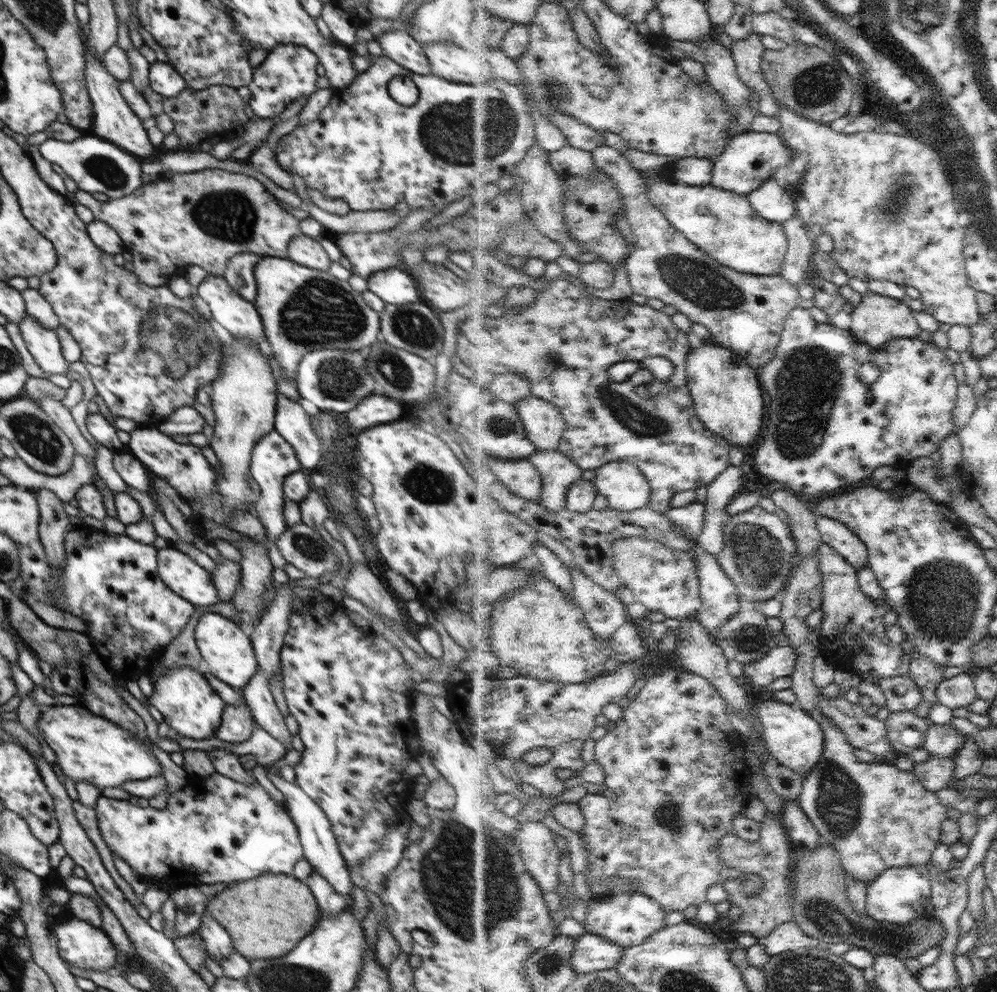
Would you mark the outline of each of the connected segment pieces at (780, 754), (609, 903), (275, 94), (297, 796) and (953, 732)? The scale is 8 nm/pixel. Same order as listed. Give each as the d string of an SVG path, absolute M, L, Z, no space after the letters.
M766 700L755 706L756 714L763 724L765 741L772 754L785 766L796 770L800 775L809 774L825 756L826 735L822 723L812 713L799 704Z
M618 894L612 898L594 896L594 900L594 904L587 907L587 930L624 948L629 949L644 944L653 934L667 926L669 912L662 903L650 897L624 898Z
M278 44L267 52L264 61L253 68L253 79L248 85L251 92L250 108L255 116L274 118L279 116L296 98L312 96L316 92L316 66L318 56L306 46Z
M277 762L272 763L266 767L268 770L268 778L272 781L272 784L282 792L282 796L285 798L285 804L289 810L290 817L294 820L294 824L298 829L300 842L302 843L302 850L304 851L304 859L306 859L313 870L318 871L324 878L328 880L328 883L342 895L346 895L347 898L354 896L354 883L350 879L350 874L346 869L346 863L343 859L342 853L336 837L334 836L330 821L328 817L322 811L322 807L318 806L314 799L306 795L306 792L302 790L297 783L290 783L283 777L280 777Z
M952 723L932 724L928 726L924 747L938 757L954 757L958 748L966 742L966 735L960 733Z

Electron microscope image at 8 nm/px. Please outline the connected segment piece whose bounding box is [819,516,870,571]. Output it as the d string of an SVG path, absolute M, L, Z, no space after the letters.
M821 516L819 528L826 543L831 544L860 571L870 565L869 546L845 522Z

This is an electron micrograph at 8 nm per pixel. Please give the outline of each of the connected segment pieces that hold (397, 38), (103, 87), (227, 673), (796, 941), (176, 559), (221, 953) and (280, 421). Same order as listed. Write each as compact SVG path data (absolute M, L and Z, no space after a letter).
M405 27L384 32L377 39L384 56L415 74L432 75L432 65L425 55L423 46L418 44Z
M88 48L84 51L84 60L86 60L86 88L94 110L91 127L96 137L118 146L141 162L152 159L155 146L150 143L147 130L142 127L138 115L134 114L126 99L122 97L118 84L114 82L115 77L106 70L103 61L100 61L92 51L88 51Z
M208 611L197 619L194 637L203 661L203 668L227 686L241 691L251 680L250 678L258 672L259 666L250 636L231 619Z
M796 920L778 926L770 936L758 938L758 942L766 946L766 951L771 957L804 947L818 946L820 941L820 939L806 933Z
M167 546L157 550L158 574L166 586L195 607L220 602L210 572L184 552Z
M207 911L202 914L202 924L200 924L198 931L205 942L207 954L212 956L217 963L228 958L230 952L234 952L234 946L232 946L228 932Z
M278 393L274 427L293 446L300 466L309 474L323 454L310 414L299 403Z

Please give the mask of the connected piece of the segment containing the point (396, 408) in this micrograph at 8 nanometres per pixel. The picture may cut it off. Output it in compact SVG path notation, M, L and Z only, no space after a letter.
M379 393L372 394L366 397L358 406L354 406L352 410L348 411L348 424L354 428L354 431L364 431L371 427L391 423L392 421L398 421L404 414L404 418L407 412L404 412L405 403L388 398L386 395Z

